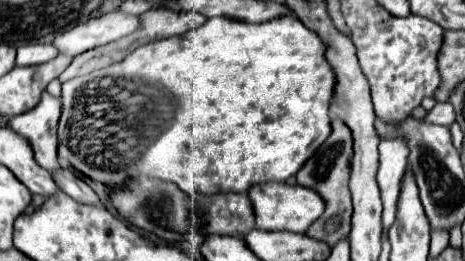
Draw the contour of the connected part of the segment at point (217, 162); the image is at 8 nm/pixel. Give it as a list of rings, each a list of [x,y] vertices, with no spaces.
[[[217,16],[217,18],[209,18],[201,28],[195,28],[183,36],[171,36],[171,38],[165,38],[165,40],[157,40],[157,42],[149,42],[145,46],[139,46],[135,48],[133,52],[129,52],[125,56],[125,60],[101,70],[101,72],[95,72],[93,76],[111,76],[111,78],[141,78],[143,82],[157,82],[157,86],[175,98],[175,104],[177,104],[177,110],[175,110],[175,118],[173,118],[173,124],[163,132],[159,134],[155,140],[153,140],[153,154],[143,154],[131,168],[123,170],[123,178],[107,178],[107,122],[95,122],[95,116],[91,118],[59,118],[59,128],[57,128],[57,138],[59,138],[59,146],[57,146],[57,154],[59,154],[59,164],[63,168],[73,168],[77,170],[81,176],[85,178],[91,178],[95,182],[101,182],[107,186],[109,192],[117,190],[117,188],[127,188],[127,180],[129,178],[137,178],[137,176],[147,176],[147,178],[155,178],[155,180],[163,180],[163,182],[173,182],[175,186],[179,186],[183,192],[187,194],[205,194],[205,196],[213,196],[213,194],[225,194],[225,192],[249,192],[251,186],[255,184],[263,184],[263,182],[285,182],[287,178],[295,176],[295,172],[305,164],[307,158],[313,156],[313,152],[327,140],[329,132],[331,132],[331,120],[329,120],[329,102],[331,102],[331,96],[333,96],[333,86],[335,86],[335,76],[325,60],[325,46],[321,42],[321,38],[305,28],[301,24],[301,20],[297,20],[295,16],[281,16],[277,20],[269,20],[269,22],[263,22],[263,24],[249,24],[249,22],[241,22],[241,20],[233,20],[233,18],[223,18],[223,16]]]

